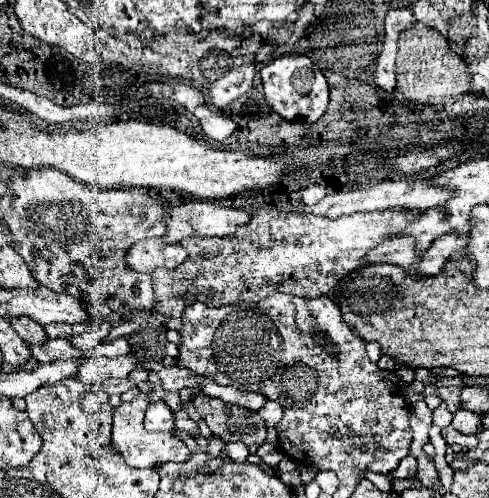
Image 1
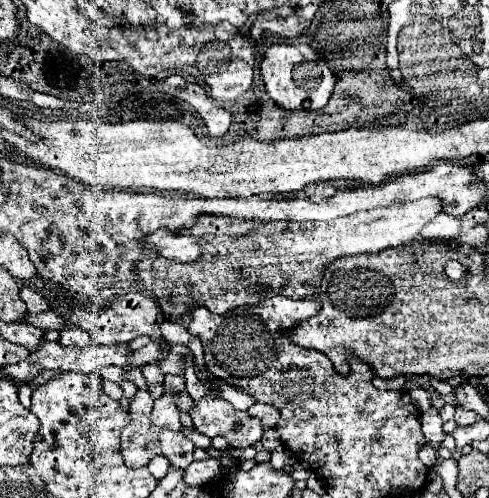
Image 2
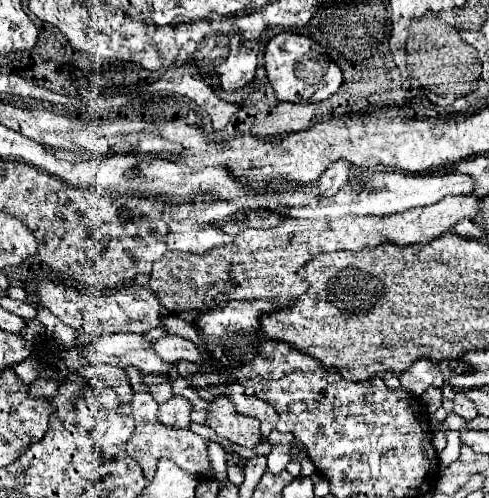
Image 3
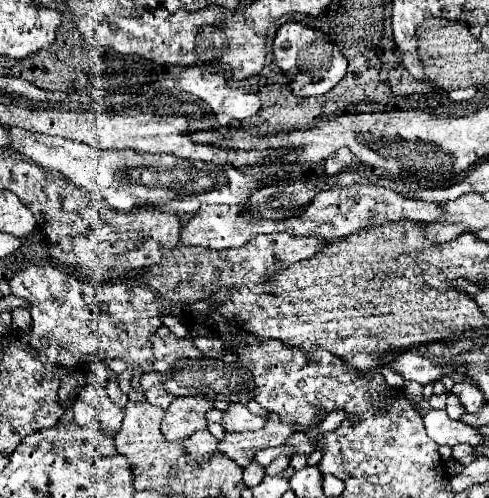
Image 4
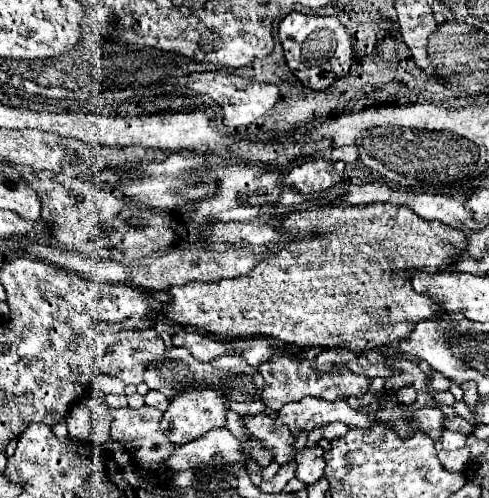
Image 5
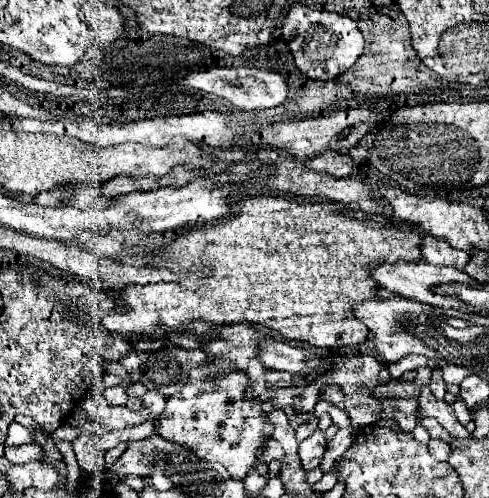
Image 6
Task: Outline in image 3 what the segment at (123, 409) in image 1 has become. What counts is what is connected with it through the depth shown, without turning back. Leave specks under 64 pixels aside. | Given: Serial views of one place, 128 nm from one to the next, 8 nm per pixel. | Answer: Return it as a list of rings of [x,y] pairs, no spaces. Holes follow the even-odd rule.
[[[134,394],[132,396],[132,418],[136,422],[136,428],[126,444],[126,452],[140,464],[144,478],[152,480],[156,474],[156,464],[162,458],[170,458],[174,464],[178,464],[182,470],[190,472],[196,480],[208,480],[212,478],[212,468],[210,468],[210,458],[208,458],[208,442],[206,438],[194,434],[192,430],[180,430],[180,428],[166,428],[158,422],[158,408],[160,404],[148,394]]]

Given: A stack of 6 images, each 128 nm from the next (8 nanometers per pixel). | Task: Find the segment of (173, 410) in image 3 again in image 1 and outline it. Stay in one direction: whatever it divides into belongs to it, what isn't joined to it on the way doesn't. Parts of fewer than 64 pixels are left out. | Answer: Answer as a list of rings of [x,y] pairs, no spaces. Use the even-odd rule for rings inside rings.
[[[156,402],[150,404],[146,410],[146,418],[144,418],[144,426],[150,432],[172,432],[174,430],[174,414],[172,410],[164,404],[164,402]]]

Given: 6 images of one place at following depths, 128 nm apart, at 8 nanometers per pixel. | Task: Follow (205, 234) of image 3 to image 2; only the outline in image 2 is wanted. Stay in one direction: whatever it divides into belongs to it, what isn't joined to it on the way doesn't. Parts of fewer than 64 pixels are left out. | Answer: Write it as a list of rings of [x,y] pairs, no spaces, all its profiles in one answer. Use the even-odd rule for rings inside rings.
[[[164,228],[148,236],[148,242],[158,248],[158,254],[176,262],[192,262],[200,258],[200,242],[190,234],[174,234]]]

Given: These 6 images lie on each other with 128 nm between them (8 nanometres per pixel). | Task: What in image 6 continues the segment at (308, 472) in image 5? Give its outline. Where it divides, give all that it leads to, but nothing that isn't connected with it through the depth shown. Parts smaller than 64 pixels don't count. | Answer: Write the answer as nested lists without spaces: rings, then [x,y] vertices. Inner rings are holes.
[[[318,428],[312,436],[308,436],[304,442],[300,442],[298,454],[300,454],[302,466],[306,470],[312,470],[312,468],[320,466],[324,450],[326,450],[326,432]]]

